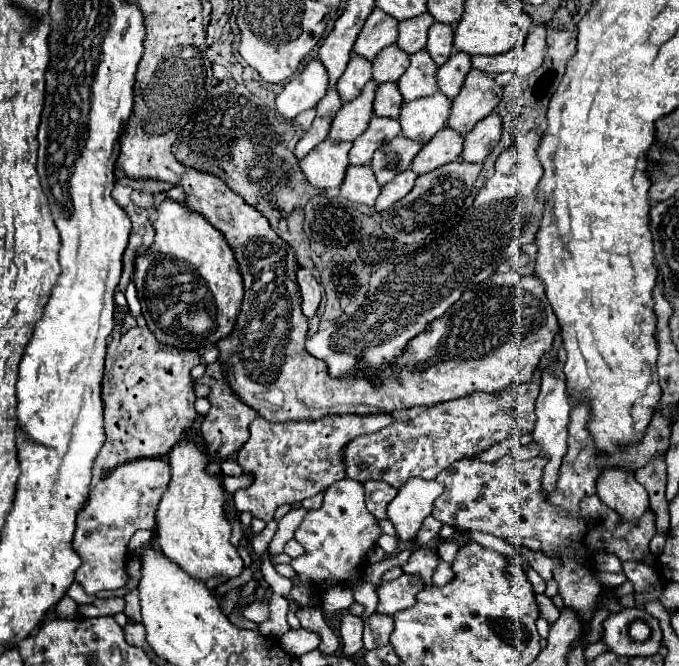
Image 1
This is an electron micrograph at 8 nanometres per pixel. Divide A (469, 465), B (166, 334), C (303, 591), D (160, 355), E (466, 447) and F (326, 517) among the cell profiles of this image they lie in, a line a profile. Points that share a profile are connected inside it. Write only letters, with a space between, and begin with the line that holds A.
A
B
C F
D
E

